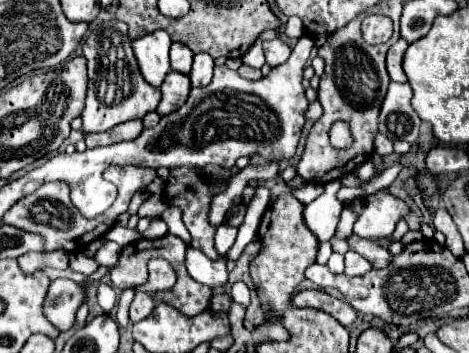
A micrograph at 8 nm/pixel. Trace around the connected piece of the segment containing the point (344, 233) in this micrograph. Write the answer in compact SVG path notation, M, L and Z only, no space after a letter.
M344 207L341 215L340 221L338 223L337 231L335 237L347 238L353 233L353 225L357 219L357 214L351 209L351 207Z

